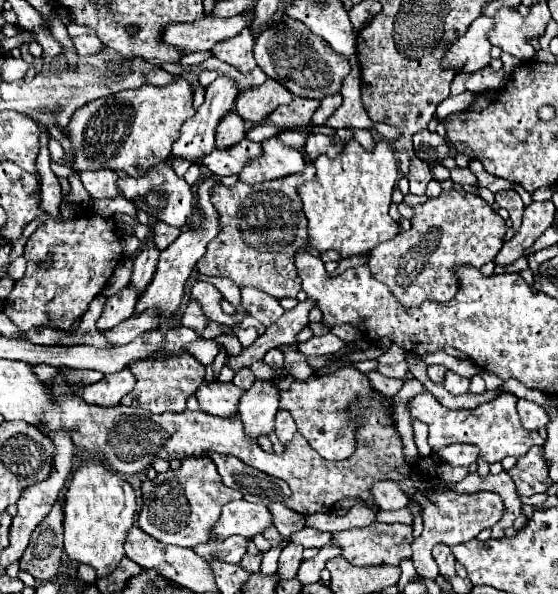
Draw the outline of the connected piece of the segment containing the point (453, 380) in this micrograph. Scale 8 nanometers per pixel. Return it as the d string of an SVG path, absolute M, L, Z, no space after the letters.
M447 371L447 377L443 381L445 389L449 393L453 393L453 395L465 395L465 393L469 393L469 383L471 383L469 379L465 379L465 377L461 377L461 375L453 373L453 371Z

